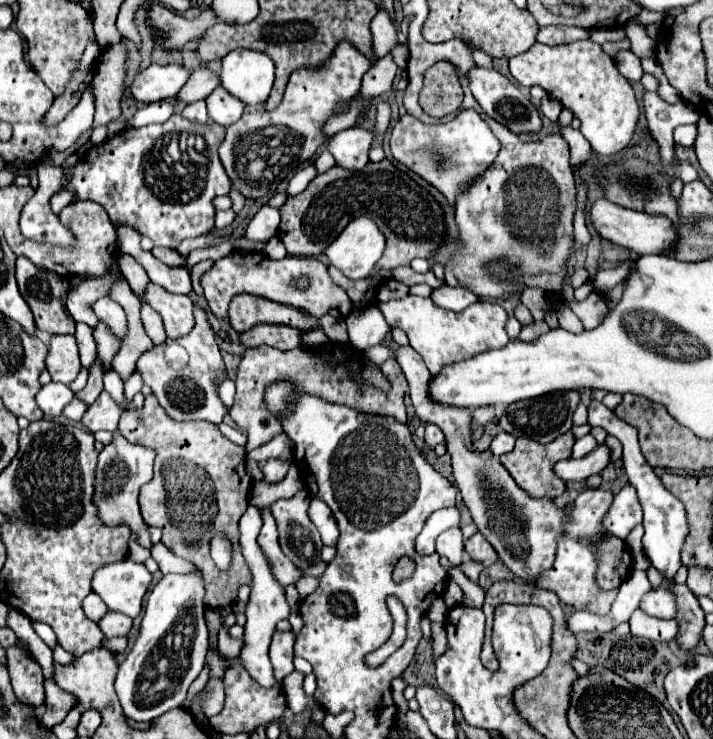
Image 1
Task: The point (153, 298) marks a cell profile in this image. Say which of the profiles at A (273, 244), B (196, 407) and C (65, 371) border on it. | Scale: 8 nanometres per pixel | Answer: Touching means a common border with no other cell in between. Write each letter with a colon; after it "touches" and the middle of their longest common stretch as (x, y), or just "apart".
A: apart
B: touches (193, 319)
C: apart

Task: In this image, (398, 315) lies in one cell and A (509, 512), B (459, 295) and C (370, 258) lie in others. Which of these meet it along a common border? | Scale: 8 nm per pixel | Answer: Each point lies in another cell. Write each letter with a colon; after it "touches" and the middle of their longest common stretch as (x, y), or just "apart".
A: touches (421, 359)
B: touches (450, 309)
C: apart

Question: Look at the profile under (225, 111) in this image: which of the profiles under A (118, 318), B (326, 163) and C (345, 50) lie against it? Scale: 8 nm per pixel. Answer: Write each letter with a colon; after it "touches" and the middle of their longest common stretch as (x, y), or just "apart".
A: apart
B: apart
C: touches (238, 119)

